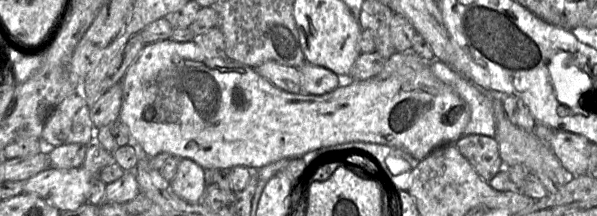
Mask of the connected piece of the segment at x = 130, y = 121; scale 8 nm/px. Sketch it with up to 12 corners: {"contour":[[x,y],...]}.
{"contour":[[146,44],[118,121],[149,157],[257,171],[355,142],[422,161],[468,103],[431,62],[323,95]]}

